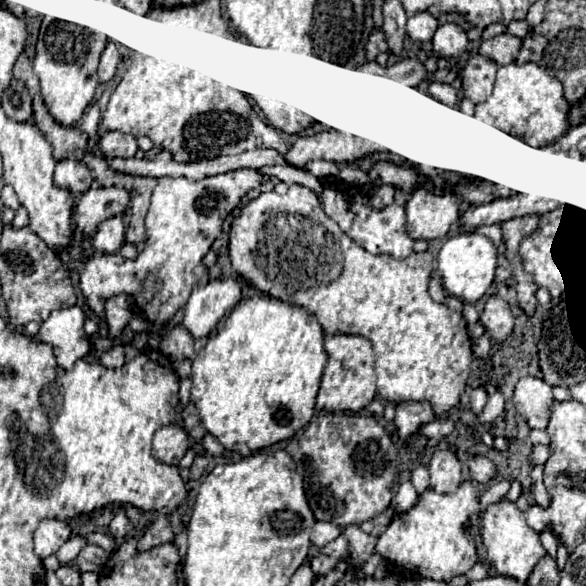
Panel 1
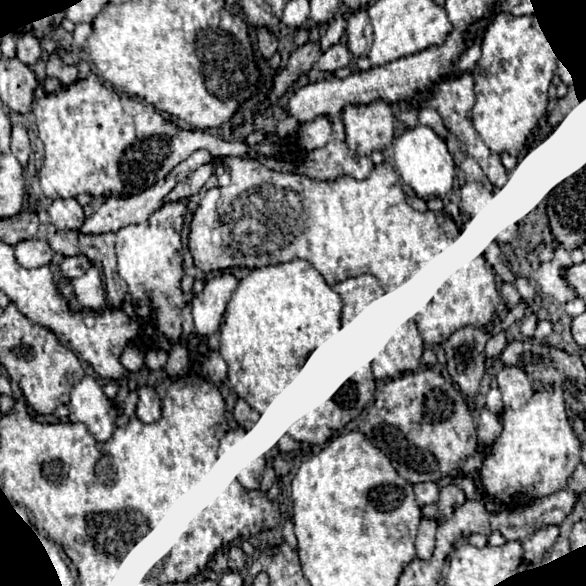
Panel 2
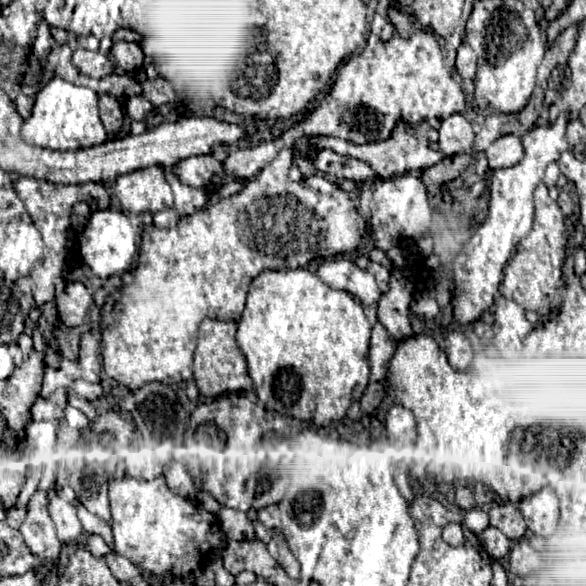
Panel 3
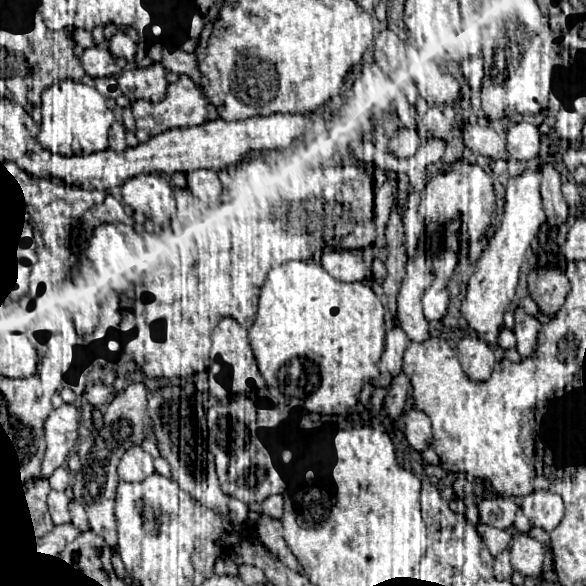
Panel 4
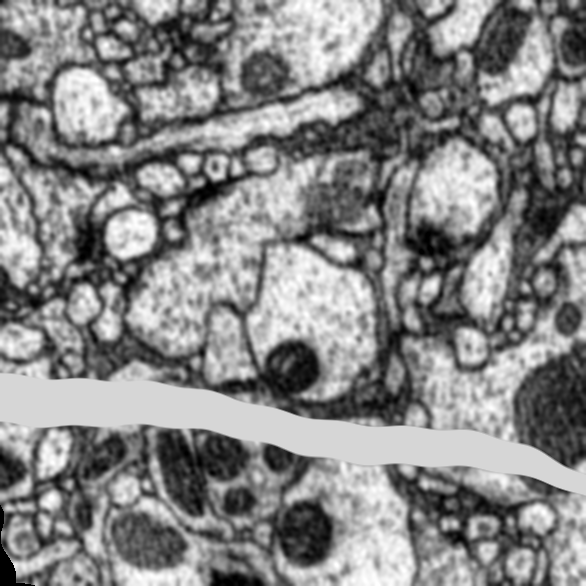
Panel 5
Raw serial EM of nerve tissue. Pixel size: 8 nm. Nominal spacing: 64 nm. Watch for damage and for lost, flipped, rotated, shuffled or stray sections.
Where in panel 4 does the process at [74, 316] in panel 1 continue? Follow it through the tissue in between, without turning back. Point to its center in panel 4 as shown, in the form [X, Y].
[527, 329]

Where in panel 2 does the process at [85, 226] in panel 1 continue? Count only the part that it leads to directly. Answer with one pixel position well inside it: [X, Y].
[71, 268]

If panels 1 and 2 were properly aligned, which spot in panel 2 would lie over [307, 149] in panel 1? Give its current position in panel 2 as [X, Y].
[236, 127]

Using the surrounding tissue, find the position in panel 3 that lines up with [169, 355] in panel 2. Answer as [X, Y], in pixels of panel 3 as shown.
[419, 310]

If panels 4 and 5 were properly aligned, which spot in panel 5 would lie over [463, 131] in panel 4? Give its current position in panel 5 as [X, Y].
[460, 114]

